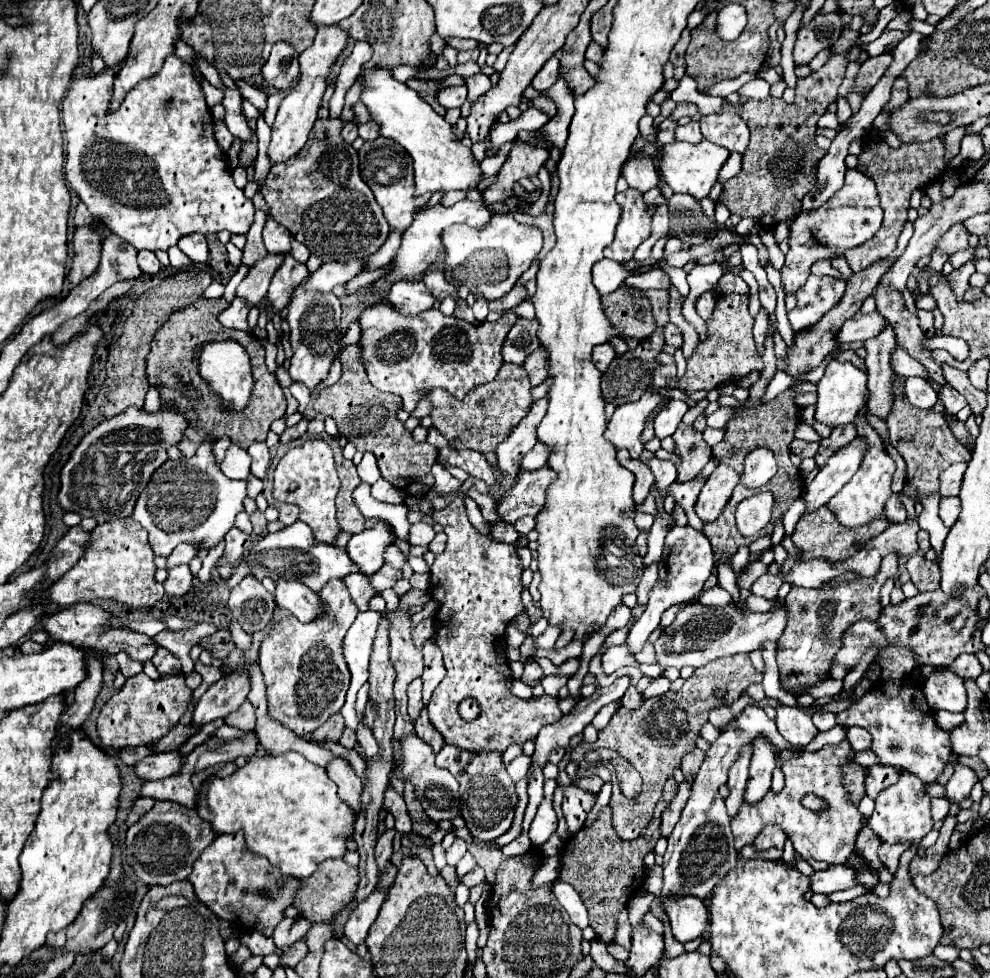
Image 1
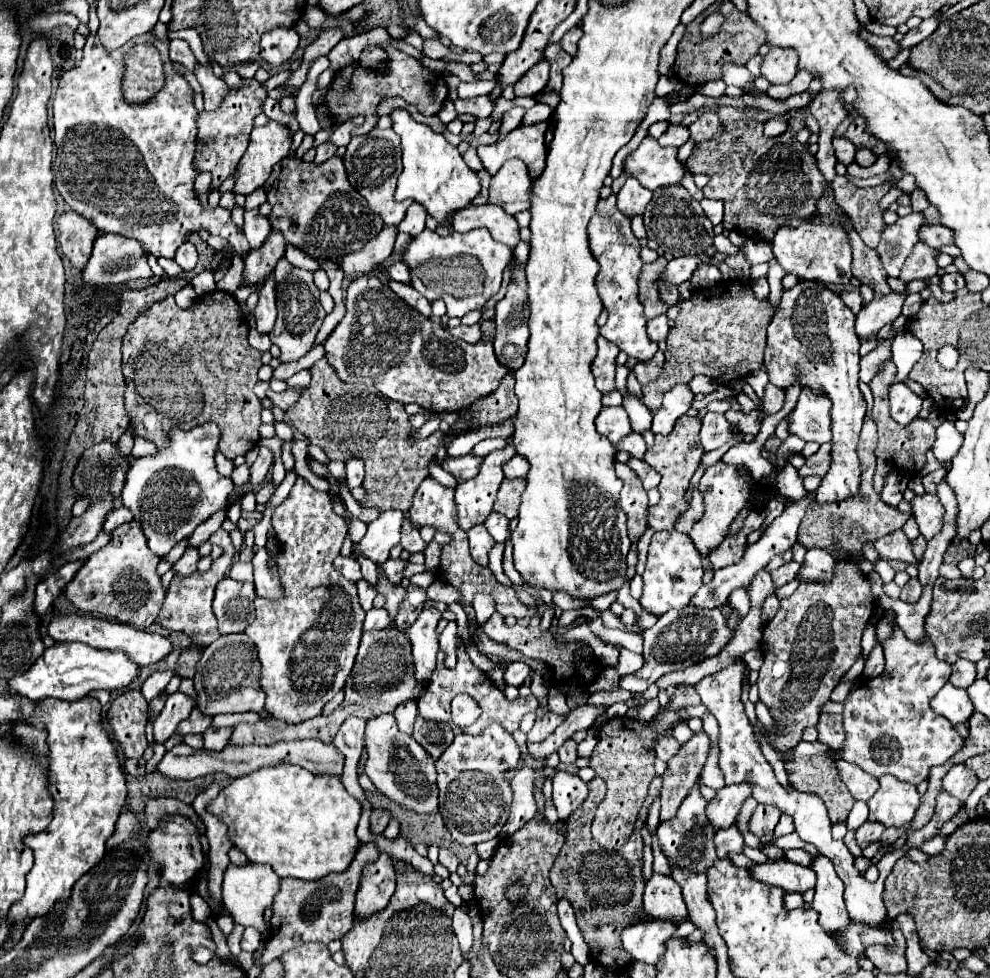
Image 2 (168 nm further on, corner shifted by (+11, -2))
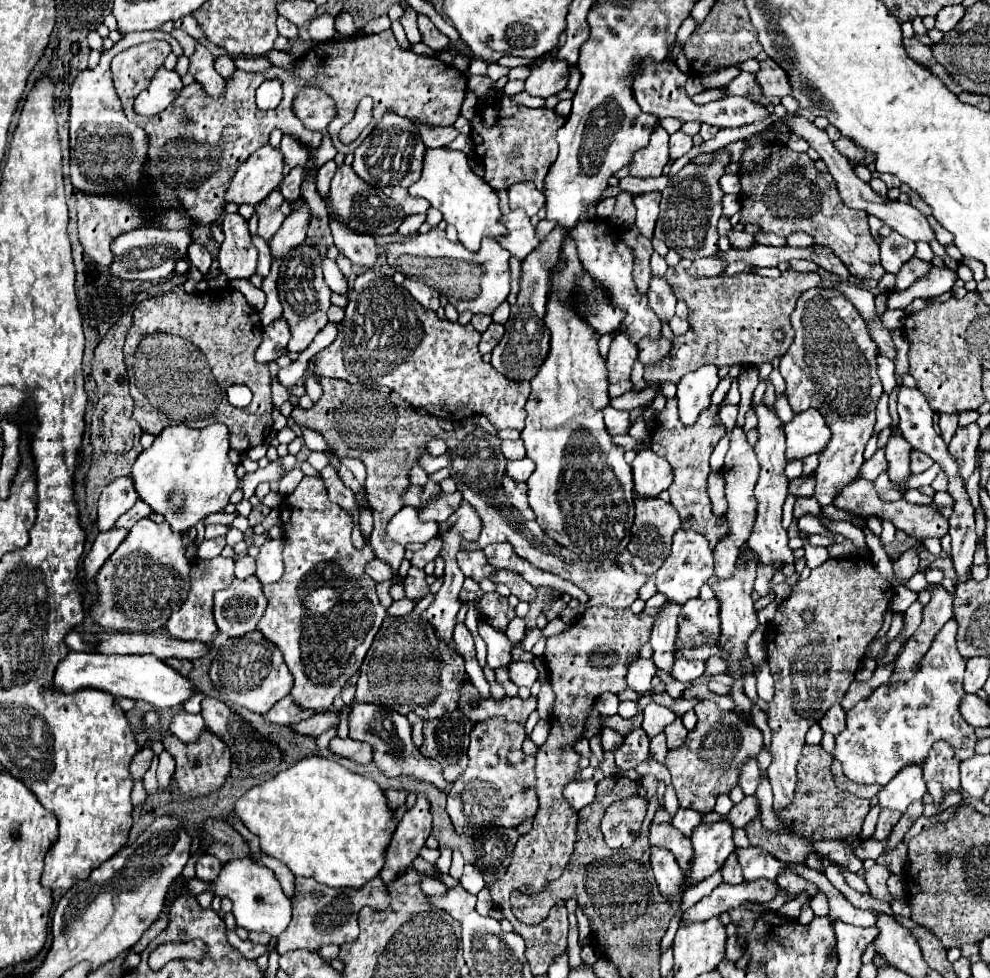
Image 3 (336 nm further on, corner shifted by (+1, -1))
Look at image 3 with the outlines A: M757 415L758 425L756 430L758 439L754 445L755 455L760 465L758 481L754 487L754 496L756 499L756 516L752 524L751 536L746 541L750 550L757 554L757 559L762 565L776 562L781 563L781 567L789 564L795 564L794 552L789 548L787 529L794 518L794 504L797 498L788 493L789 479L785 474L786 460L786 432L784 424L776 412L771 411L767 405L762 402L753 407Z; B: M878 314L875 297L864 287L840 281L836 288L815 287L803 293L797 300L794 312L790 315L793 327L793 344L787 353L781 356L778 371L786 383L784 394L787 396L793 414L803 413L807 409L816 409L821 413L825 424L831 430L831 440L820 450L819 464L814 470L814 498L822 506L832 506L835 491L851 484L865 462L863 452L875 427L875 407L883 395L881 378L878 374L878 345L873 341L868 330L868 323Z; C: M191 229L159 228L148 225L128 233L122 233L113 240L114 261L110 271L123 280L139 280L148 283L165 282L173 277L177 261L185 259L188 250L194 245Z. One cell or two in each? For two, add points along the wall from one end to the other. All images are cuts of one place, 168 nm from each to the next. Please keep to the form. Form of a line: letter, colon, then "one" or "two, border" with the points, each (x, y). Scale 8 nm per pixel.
A: two, border (788, 493), (782, 503), (782, 512), (780, 514), (781, 526), (785, 530)
B: two, border (836, 288), (860, 312), (867, 324)
C: one

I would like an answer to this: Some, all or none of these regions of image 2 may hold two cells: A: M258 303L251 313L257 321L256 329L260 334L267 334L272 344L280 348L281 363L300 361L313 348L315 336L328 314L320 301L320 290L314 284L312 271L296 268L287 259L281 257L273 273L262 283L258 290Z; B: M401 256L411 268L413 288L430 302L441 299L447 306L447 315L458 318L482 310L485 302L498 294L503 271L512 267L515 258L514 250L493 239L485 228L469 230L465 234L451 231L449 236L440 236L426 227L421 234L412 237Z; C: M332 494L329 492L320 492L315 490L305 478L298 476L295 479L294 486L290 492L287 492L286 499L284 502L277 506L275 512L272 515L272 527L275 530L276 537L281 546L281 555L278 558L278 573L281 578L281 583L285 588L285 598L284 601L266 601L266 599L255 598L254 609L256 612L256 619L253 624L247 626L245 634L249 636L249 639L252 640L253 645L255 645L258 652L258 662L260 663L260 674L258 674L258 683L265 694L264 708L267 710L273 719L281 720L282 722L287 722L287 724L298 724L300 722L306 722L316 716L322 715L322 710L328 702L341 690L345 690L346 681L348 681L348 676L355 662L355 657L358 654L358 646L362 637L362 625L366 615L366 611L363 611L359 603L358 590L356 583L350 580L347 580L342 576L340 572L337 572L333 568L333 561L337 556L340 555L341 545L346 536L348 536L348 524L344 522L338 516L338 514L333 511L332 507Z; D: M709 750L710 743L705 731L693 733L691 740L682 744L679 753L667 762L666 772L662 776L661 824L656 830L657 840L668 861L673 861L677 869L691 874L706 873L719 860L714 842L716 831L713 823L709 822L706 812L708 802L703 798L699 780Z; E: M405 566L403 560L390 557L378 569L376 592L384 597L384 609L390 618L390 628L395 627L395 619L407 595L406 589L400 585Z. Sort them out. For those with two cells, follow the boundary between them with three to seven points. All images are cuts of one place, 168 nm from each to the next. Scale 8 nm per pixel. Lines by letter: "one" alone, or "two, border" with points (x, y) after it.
A: two, border (273, 272), (276, 280), (275, 308), (277, 315), (272, 327), (268, 331), (268, 335)
B: one
C: one
D: two, border (698, 779), (678, 805), (674, 816), (660, 822)
E: two, border (379, 567), (381, 573), (389, 582), (399, 583)

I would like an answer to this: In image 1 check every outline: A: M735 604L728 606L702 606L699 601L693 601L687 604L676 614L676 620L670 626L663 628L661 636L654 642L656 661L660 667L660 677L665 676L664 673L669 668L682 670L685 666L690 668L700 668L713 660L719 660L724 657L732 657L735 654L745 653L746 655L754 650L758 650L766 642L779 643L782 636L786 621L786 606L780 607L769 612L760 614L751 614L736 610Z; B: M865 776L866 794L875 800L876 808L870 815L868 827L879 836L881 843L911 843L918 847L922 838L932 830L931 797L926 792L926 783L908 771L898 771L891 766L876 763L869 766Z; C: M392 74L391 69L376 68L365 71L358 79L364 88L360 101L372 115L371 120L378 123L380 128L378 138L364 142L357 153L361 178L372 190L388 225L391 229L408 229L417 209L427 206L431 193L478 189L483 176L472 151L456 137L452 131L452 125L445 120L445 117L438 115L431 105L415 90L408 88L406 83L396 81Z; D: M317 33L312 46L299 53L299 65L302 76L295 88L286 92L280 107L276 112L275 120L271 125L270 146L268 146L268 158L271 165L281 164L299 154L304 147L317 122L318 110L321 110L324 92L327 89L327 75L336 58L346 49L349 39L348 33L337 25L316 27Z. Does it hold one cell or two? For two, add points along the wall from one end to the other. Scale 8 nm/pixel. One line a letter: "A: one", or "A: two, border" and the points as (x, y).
A: one
B: two, border (901, 771), (895, 782), (883, 789), (875, 799)
C: two, border (379, 135), (397, 141), (411, 158), (414, 193), (429, 194)
D: one

